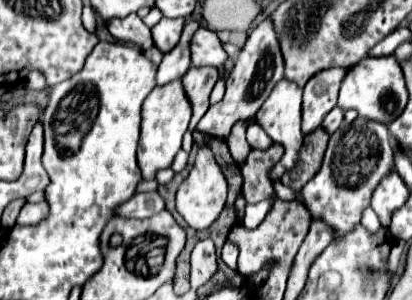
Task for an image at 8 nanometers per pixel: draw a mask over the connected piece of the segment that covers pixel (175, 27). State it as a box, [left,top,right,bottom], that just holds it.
[151,17,185,53]

